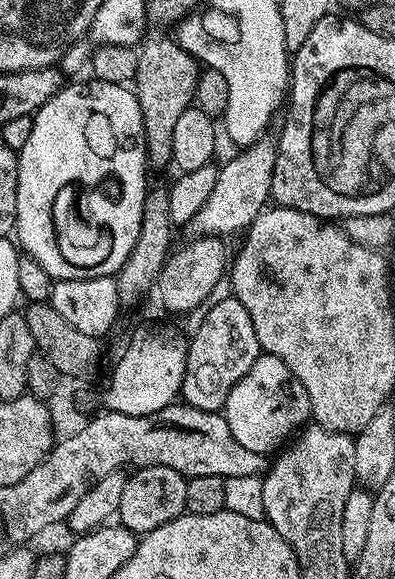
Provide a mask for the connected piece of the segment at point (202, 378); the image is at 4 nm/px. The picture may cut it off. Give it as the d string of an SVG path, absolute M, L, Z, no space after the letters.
M236 298L228 299L208 305L209 313L202 318L201 325L188 341L186 373L183 374L179 396L192 408L221 412L235 382L239 382L239 378L243 378L243 374L247 374L258 356L262 355L255 338L255 326L251 326L251 314L247 314L245 307Z

